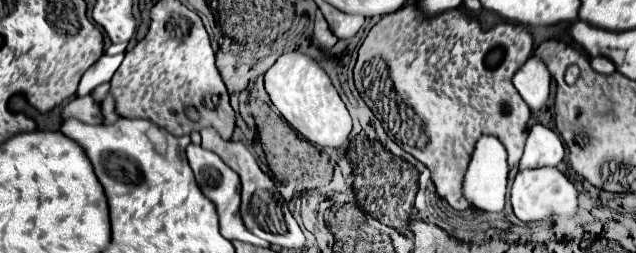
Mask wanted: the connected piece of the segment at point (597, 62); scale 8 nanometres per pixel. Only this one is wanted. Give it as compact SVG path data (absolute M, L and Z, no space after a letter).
M602 56L590 58L590 64L592 64L592 68L594 68L596 72L600 72L600 74L612 74L612 72L614 72L614 64L612 64L612 60L608 60L608 58L602 58Z

